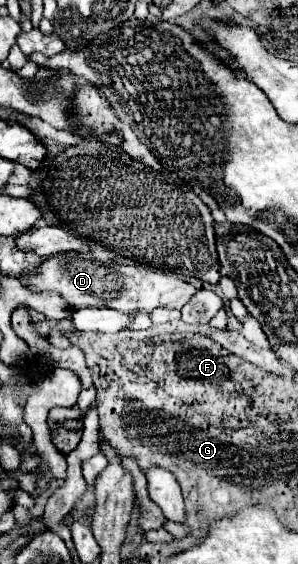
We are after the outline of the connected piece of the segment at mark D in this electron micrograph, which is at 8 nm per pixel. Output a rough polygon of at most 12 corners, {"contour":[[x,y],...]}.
{"contour":[[83,254],[43,262],[33,292],[71,308],[183,308],[185,280]]}

